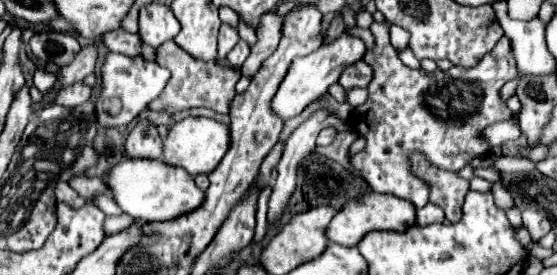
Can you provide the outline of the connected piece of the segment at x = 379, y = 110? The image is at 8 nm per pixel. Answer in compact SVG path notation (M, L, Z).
M374 21L370 25L370 31L376 39L376 47L364 55L364 61L368 61L368 65L374 67L374 79L368 85L370 91L368 101L356 107L350 117L350 125L362 137L366 137L366 149L352 157L352 165L362 173L362 177L370 183L372 189L394 193L396 197L410 201L416 209L422 209L428 203L428 187L410 173L408 165L410 153L420 151L430 161L434 161L436 167L452 172L460 171L476 157L488 157L492 147L484 139L484 129L492 123L508 121L512 117L512 111L500 99L500 89L506 81L510 81L516 75L516 63L512 61L508 37L502 37L496 43L496 47L490 53L486 53L484 59L472 69L452 67L450 71L436 71L436 73L426 73L424 69L410 69L400 61L398 53L390 45L390 27L392 27L390 21L382 23Z

